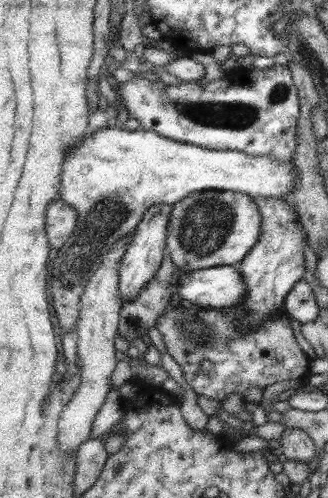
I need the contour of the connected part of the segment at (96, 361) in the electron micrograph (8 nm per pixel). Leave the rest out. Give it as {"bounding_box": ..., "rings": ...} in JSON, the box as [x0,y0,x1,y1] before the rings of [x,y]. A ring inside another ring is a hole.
{"bounding_box":[57,236,129,453],"rings":[[[125,236],[121,237],[111,250],[101,259],[100,266],[89,279],[88,285],[84,288],[84,293],[80,296],[80,307],[77,311],[77,358],[79,359],[79,387],[74,395],[65,404],[59,420],[57,420],[57,441],[59,451],[63,453],[73,453],[77,451],[77,446],[82,441],[89,439],[91,423],[95,419],[95,411],[105,402],[105,395],[109,392],[109,377],[115,367],[115,347],[113,347],[113,337],[119,330],[121,307],[120,295],[120,267],[121,258],[125,255],[125,250],[129,243],[125,241]]]}

